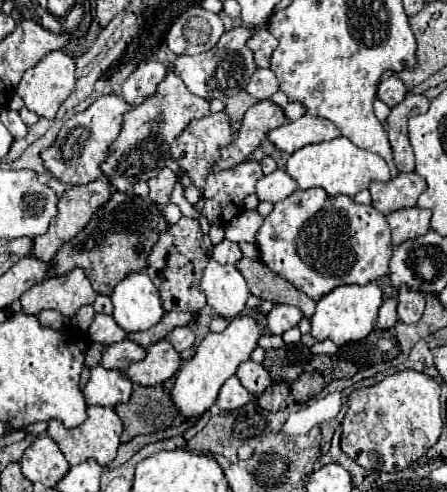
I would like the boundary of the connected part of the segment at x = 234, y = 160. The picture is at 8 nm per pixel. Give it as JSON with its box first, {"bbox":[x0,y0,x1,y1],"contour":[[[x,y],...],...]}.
{"bbox":[213,99,287,171],"contour":[[[265,99],[259,101],[257,105],[253,105],[245,117],[243,117],[243,125],[237,133],[237,137],[233,139],[233,143],[229,143],[225,149],[221,149],[221,161],[213,167],[213,171],[217,169],[229,169],[241,161],[245,161],[259,145],[261,141],[267,137],[267,133],[275,127],[281,127],[287,121],[283,109],[279,105],[275,105],[273,101]]]}

